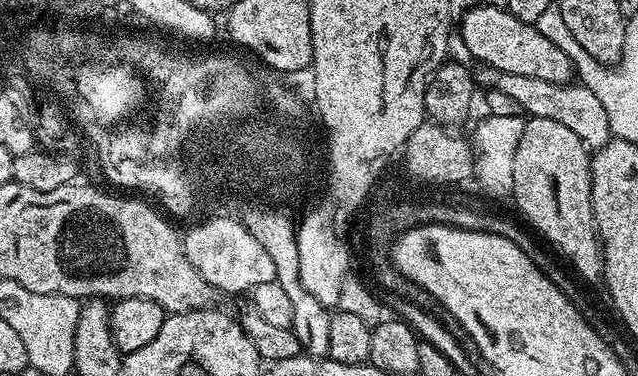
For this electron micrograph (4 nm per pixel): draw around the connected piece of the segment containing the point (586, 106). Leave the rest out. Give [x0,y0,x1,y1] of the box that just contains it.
[476,67,611,147]

